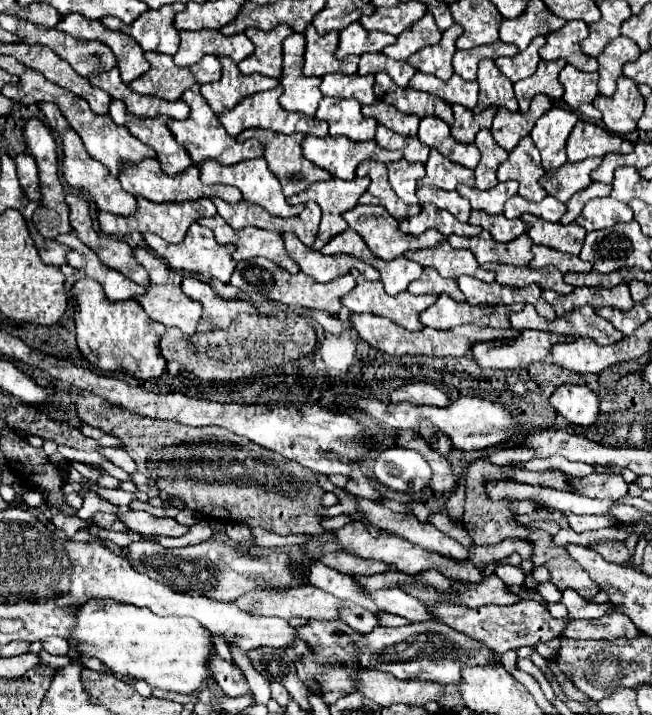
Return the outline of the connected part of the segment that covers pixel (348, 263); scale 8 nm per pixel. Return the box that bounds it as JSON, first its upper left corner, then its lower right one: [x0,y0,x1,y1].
[284,232,370,282]

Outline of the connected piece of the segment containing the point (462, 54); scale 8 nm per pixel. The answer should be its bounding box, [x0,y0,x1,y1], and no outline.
[454,46,486,80]

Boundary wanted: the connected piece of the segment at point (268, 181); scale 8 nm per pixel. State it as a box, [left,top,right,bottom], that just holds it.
[198,158,304,218]

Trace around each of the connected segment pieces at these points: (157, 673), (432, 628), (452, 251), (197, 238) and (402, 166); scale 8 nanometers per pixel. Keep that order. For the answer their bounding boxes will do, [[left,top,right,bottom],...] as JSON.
[[68,600,214,694],[354,622,500,686],[404,242,492,282],[144,222,236,282],[388,160,424,204]]

